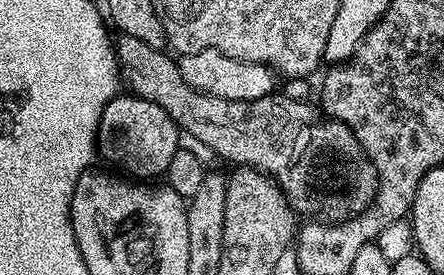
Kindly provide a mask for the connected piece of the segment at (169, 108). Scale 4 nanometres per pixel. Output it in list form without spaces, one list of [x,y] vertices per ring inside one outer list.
[[[123,33],[115,39],[114,45],[120,77],[131,93],[158,104],[181,131],[202,140],[217,159],[225,158],[233,167],[249,166],[268,175],[280,187],[297,215],[305,214],[303,217],[308,220],[339,224],[363,215],[371,207],[376,198],[376,169],[345,122],[325,116],[315,105],[311,106],[311,101],[288,98],[283,92],[273,92],[258,100],[226,100],[204,94],[184,82],[177,59],[171,53],[150,48],[145,41]]]

